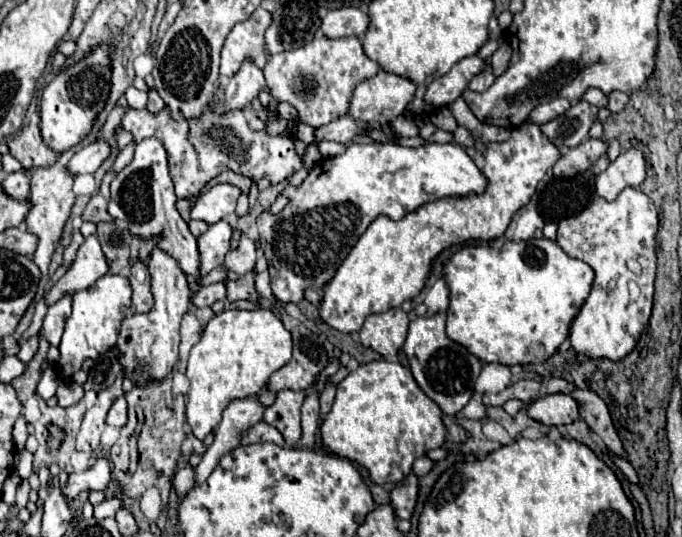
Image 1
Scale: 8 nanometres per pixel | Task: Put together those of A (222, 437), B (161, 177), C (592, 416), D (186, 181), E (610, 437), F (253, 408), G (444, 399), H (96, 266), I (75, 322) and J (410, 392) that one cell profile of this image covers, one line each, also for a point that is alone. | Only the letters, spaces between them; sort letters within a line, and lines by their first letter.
A F
B
C E
D
G
H
I
J

